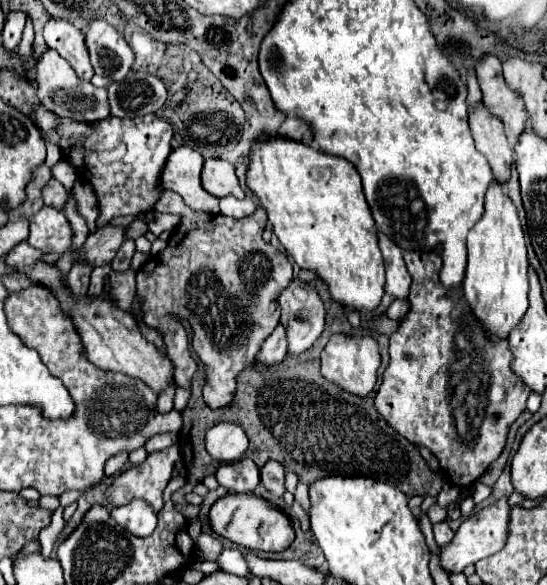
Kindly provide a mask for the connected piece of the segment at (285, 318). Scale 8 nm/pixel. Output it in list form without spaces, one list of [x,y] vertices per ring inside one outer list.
[[[291,280],[291,284],[279,296],[281,322],[287,328],[289,354],[301,354],[313,346],[313,342],[323,332],[325,306],[313,290],[313,286]]]

